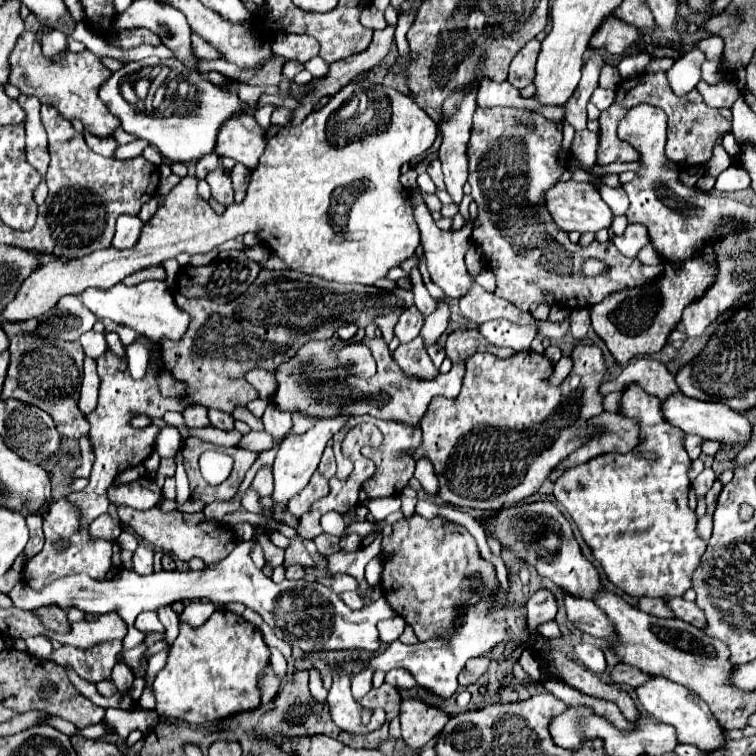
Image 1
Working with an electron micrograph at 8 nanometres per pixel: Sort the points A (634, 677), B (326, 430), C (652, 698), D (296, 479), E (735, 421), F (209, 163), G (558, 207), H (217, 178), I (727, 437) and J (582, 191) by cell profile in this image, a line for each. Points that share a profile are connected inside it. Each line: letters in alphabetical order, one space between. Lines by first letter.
A
B D
C
E I
F
G J
H

